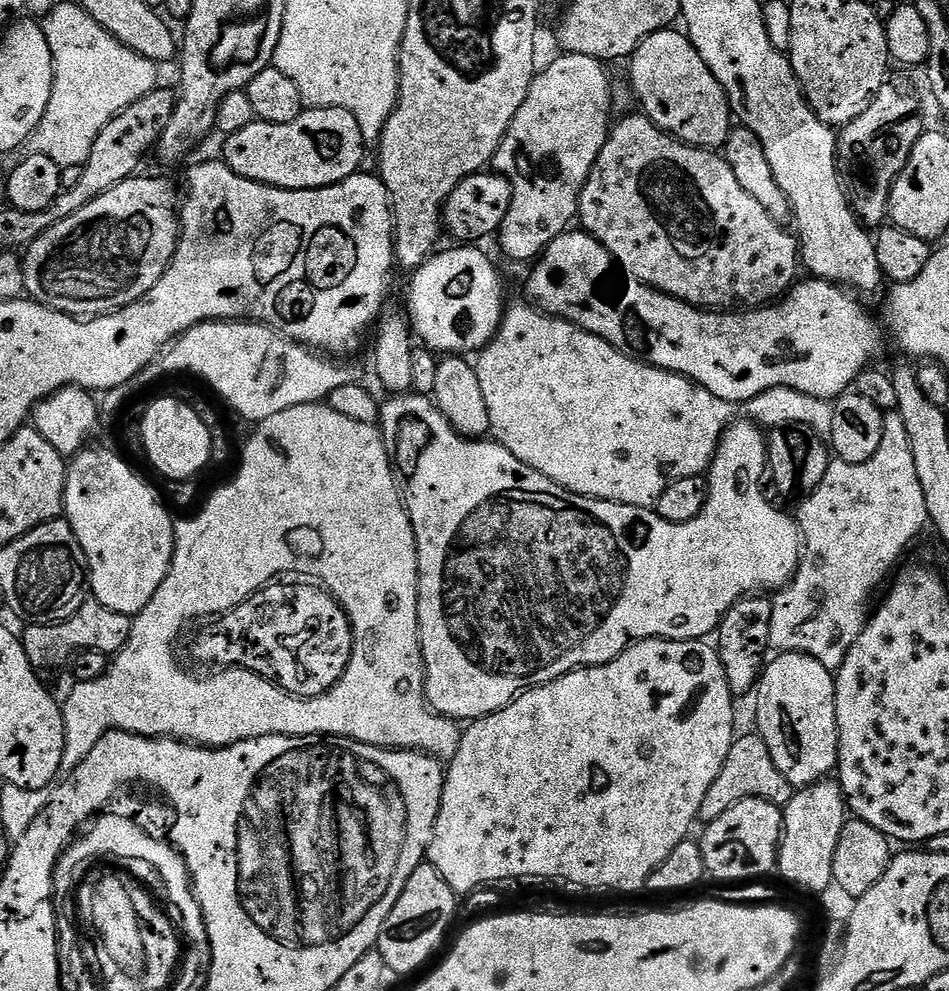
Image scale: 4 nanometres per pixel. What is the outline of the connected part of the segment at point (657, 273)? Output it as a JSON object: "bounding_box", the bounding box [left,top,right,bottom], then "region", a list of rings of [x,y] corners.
{"bounding_box":[578,114,802,310],"region":[[[643,114],[628,116],[617,128],[615,125],[609,131],[606,146],[602,146],[602,154],[598,154],[598,162],[594,162],[590,178],[580,195],[578,224],[583,231],[589,232],[595,240],[602,242],[602,246],[606,246],[606,250],[616,259],[624,275],[705,310],[747,310],[767,306],[779,300],[793,284],[797,283],[796,267],[799,269],[802,264],[797,237],[789,229],[788,233],[781,221],[770,218],[766,209],[754,197],[746,194],[746,190],[742,190],[738,178],[734,178],[734,170],[730,170],[730,166],[719,151],[684,144],[675,136],[662,131],[653,120],[649,120]]]}

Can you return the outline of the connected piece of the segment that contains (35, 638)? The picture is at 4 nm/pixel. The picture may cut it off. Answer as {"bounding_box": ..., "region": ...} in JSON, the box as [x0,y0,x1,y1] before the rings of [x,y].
{"bounding_box":[22,598,133,668],"region":[[[94,598],[85,599],[83,606],[70,618],[54,624],[29,623],[22,632],[22,643],[26,658],[30,658],[33,668],[60,668],[69,663],[77,652],[96,650],[105,654],[115,654],[126,646],[130,638],[133,617],[118,614],[110,606],[102,606]]]}

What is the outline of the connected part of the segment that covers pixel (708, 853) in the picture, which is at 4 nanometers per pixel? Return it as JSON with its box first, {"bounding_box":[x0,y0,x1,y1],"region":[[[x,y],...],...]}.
{"bounding_box":[699,800,784,880],"region":[[[743,800],[730,806],[722,818],[707,825],[703,831],[704,840],[701,839],[699,845],[706,862],[706,873],[711,879],[713,876],[716,880],[756,880],[776,868],[776,855],[784,831],[784,814],[771,800]]]}

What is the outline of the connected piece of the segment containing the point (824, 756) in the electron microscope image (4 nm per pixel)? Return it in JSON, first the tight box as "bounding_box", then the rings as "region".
{"bounding_box":[755,652,838,789],"region":[[[781,652],[773,655],[764,665],[764,673],[756,685],[755,731],[766,742],[774,766],[792,783],[793,789],[805,788],[820,780],[829,779],[838,768],[838,710],[836,709],[836,678],[818,658],[801,652]]]}

